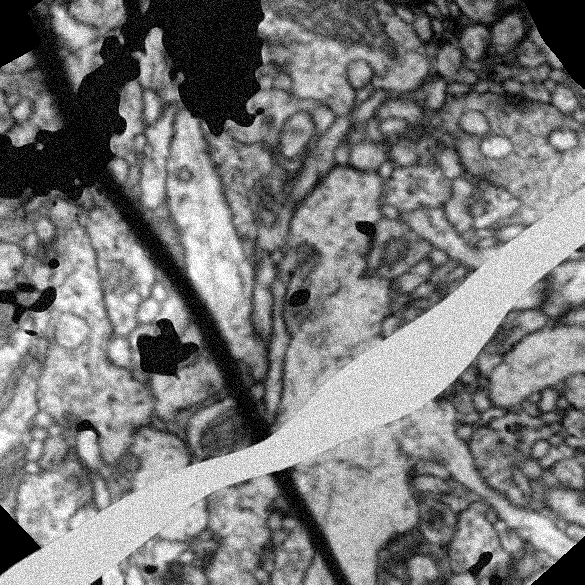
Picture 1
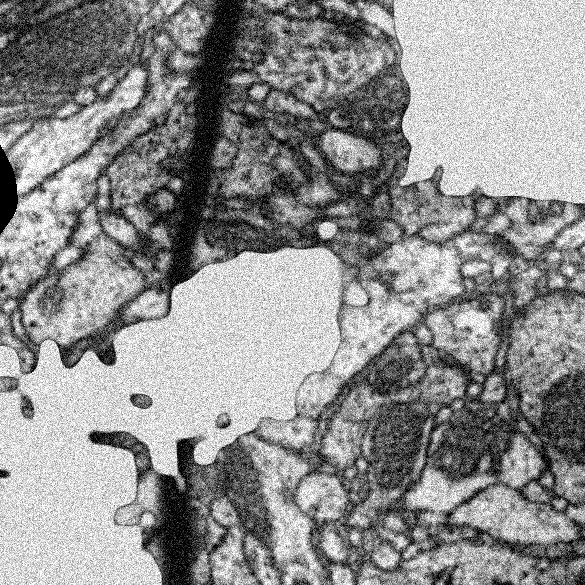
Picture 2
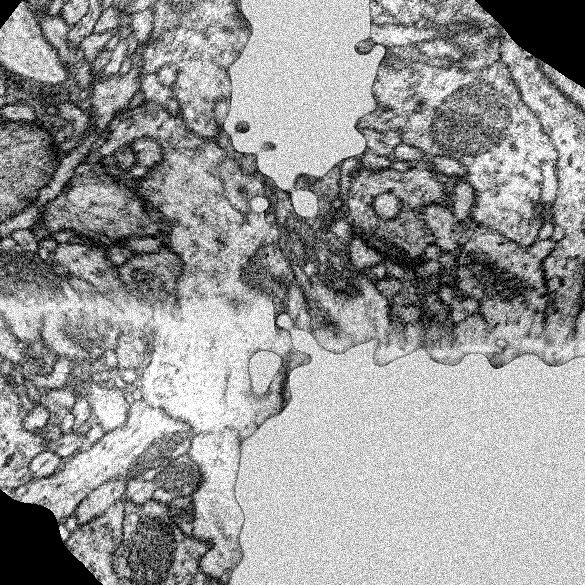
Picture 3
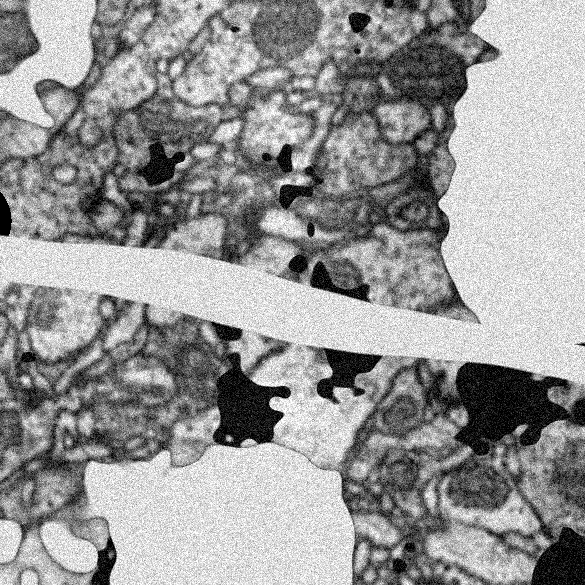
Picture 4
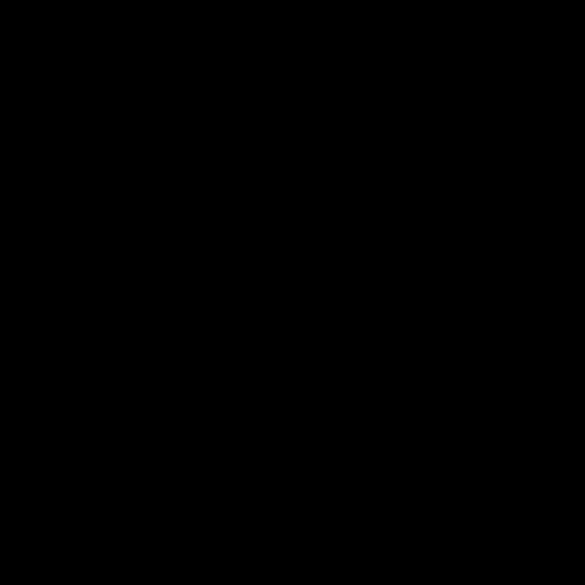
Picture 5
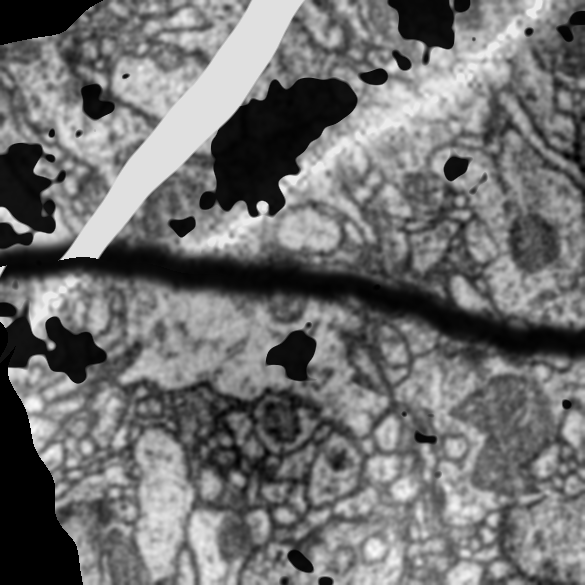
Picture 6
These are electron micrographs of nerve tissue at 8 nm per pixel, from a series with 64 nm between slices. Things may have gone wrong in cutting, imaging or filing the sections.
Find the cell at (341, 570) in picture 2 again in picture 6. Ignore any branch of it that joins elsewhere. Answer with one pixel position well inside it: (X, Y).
(50, 459)

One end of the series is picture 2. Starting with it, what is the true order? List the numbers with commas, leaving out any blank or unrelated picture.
2, 3, 4, 6, 1

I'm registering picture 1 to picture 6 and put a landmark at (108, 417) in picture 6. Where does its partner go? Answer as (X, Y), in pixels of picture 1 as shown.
(501, 441)

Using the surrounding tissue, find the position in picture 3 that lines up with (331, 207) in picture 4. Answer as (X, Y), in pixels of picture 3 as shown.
(309, 244)

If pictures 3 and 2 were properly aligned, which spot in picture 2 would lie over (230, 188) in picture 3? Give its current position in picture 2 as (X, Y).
(399, 260)

